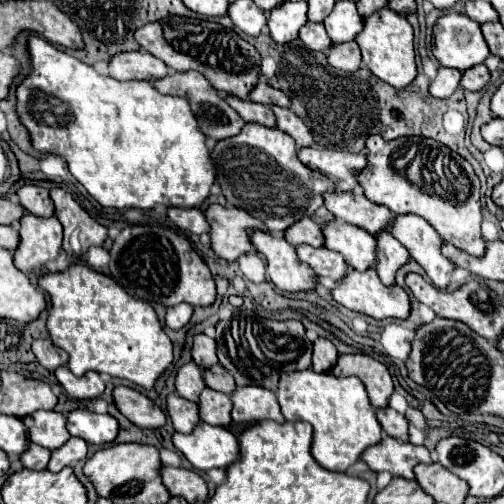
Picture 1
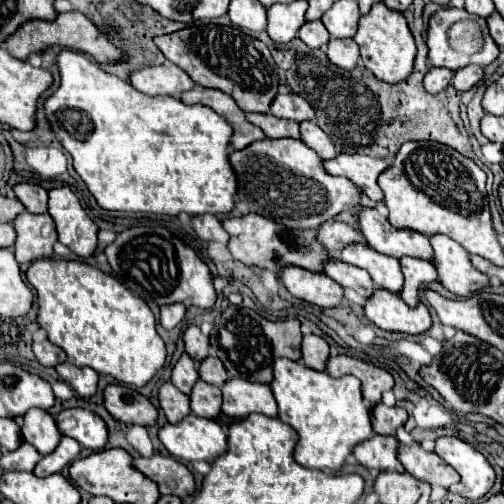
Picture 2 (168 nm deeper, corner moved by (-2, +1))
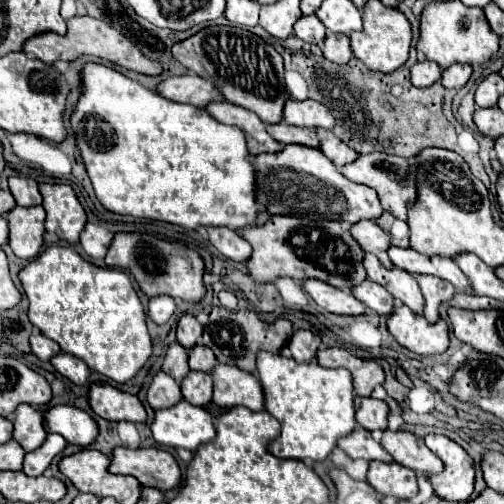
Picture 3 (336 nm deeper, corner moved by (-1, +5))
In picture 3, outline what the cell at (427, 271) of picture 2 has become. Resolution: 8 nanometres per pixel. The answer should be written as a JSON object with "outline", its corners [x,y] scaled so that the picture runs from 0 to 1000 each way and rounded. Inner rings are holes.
{"outline":[[[823,546],[823,554],[843,589],[843,633],[851,641],[867,641],[867,633],[875,633],[871,609],[899,593],[903,573],[895,562],[887,562],[879,554],[863,554],[855,546]]]}

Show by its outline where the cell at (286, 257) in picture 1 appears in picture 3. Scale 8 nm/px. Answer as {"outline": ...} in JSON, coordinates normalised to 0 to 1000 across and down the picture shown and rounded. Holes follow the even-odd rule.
{"outline":[[[609,554],[605,558],[605,577],[621,589],[621,597],[649,613],[653,621],[665,621],[665,625],[696,625],[696,629],[708,629],[708,625],[724,625],[728,621],[728,609],[708,597],[700,585],[677,577],[677,573],[665,573],[649,562],[637,562],[629,554]]]}

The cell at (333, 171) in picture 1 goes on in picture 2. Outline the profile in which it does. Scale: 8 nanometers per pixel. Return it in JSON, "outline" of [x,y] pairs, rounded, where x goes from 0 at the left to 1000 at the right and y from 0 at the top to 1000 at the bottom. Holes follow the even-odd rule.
{"outline":[[[675,304],[663,315],[647,315],[643,331],[655,347],[679,347],[679,351],[694,355],[738,399],[758,399],[758,379],[754,379],[746,355],[770,331],[770,323],[762,315],[742,315],[730,308]]]}

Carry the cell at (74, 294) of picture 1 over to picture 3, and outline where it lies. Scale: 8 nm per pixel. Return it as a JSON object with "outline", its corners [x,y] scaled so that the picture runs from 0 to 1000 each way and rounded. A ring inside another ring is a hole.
{"outline":[[[105,486],[69,510],[50,534],[42,534],[38,558],[58,593],[58,637],[89,669],[113,677],[121,696],[161,708],[181,736],[192,736],[232,760],[252,760],[296,716],[304,685],[288,649],[288,621],[276,589],[268,585],[260,554],[244,538],[192,530],[169,518],[149,494]]]}

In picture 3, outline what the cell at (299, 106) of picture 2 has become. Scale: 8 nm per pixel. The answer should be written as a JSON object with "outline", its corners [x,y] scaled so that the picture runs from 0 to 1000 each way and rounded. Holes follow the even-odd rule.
{"outline":[[[573,196],[565,204],[565,220],[562,220],[562,240],[569,248],[585,248],[585,252],[645,252],[645,256],[661,256],[661,224],[629,200],[585,200]]]}

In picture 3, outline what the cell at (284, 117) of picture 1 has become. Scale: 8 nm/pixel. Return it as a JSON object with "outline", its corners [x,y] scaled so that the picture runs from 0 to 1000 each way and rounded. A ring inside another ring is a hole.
{"outline":[[[629,256],[633,280],[637,280],[637,300],[669,327],[681,331],[685,323],[700,323],[700,315],[712,312],[708,300],[700,300],[696,292],[688,292],[685,284],[677,284],[677,276],[669,276],[653,256]]]}

